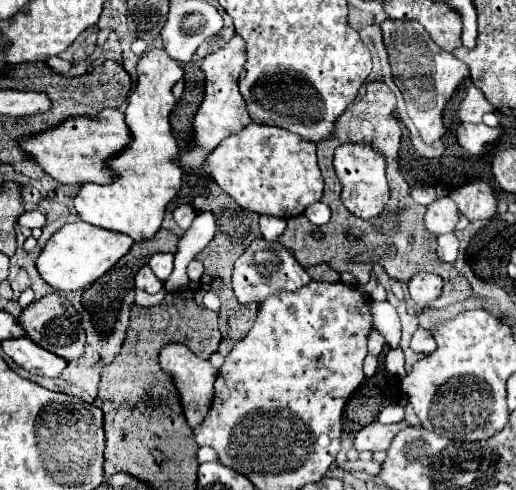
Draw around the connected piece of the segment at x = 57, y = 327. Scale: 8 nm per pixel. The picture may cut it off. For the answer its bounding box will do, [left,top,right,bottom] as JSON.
[18,293,86,361]

